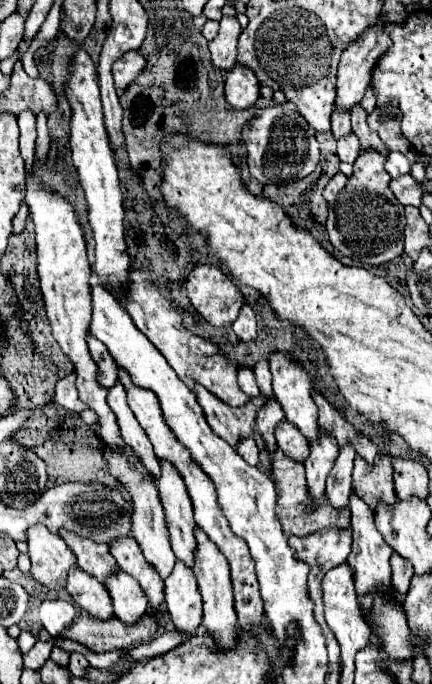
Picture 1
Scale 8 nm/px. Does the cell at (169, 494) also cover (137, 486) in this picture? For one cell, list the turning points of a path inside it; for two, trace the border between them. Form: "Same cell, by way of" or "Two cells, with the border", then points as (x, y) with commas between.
Two cells, with the border (156, 482), (162, 508), (165, 512), (170, 546), (177, 559)

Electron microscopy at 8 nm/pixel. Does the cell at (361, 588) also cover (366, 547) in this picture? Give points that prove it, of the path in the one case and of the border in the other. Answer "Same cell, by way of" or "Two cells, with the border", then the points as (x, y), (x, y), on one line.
Same cell, by way of (369, 567)

